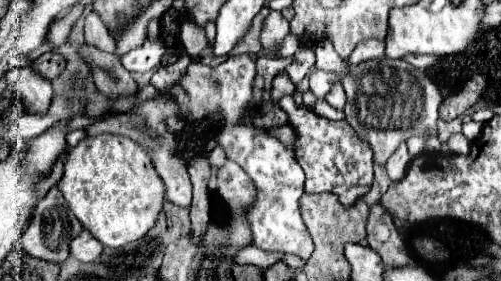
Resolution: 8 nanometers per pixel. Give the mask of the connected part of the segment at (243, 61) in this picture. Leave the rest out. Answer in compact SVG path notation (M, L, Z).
M236 54L236 56L226 58L222 64L214 66L214 68L204 66L202 62L190 62L186 72L182 74L182 78L168 92L172 92L172 98L180 104L180 116L186 118L186 120L204 118L204 116L214 114L214 112L222 114L224 126L216 134L216 142L226 152L226 158L236 162L236 164L240 164L242 170L254 180L254 186L256 186L256 200L246 210L246 220L248 220L250 230L252 230L252 244L258 246L260 250L266 250L266 252L296 254L302 260L308 260L312 250L314 250L314 242L310 238L310 232L308 232L306 224L302 222L300 202L298 202L300 196L304 194L304 170L298 166L292 148L282 144L266 128L256 128L254 126L252 114L248 112L250 106L252 106L252 98L254 98L252 96L254 78L256 78L256 62L248 54Z

